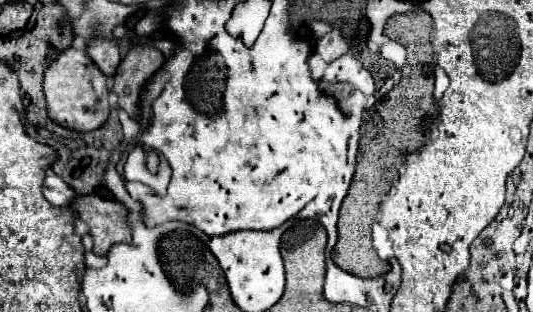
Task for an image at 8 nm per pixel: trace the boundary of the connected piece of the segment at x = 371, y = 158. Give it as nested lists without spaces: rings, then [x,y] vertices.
[[[407,56],[407,62],[401,70],[401,80],[393,86],[381,102],[377,102],[363,116],[361,140],[359,140],[359,158],[357,170],[349,188],[349,194],[343,200],[339,214],[339,240],[333,250],[333,262],[359,276],[359,278],[377,278],[389,272],[389,262],[381,260],[371,244],[371,224],[375,220],[377,208],[383,196],[389,192],[393,178],[399,176],[399,168],[405,164],[407,154],[421,150],[427,142],[427,134],[433,122],[439,116],[437,102],[433,98],[433,72],[435,56]]]

